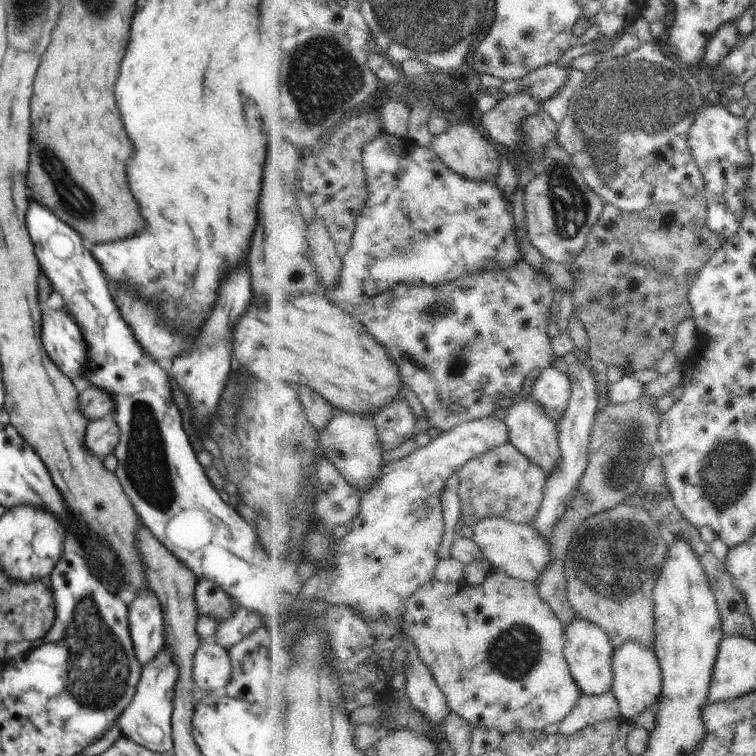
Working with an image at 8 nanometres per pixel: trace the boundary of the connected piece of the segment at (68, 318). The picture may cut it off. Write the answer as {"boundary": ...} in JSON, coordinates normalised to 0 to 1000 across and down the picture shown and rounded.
{"boundary":[[[87,407],[58,413],[54,446],[63,471],[87,497],[114,501],[115,455],[107,434]]]}

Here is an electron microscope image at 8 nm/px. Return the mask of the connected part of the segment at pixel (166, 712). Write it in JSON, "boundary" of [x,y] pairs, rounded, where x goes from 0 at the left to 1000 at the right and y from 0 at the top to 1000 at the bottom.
{"boundary":[[[222,856],[205,868],[204,873],[189,880],[187,898],[180,918],[169,937],[156,950],[160,974],[205,996],[229,995],[228,946],[230,942],[231,910],[237,901],[237,884],[228,876],[229,865]]]}

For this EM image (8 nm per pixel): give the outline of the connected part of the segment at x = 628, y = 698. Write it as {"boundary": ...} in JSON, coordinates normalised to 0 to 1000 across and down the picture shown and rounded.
{"boundary":[[[828,851],[816,858],[813,870],[815,897],[811,914],[819,923],[821,940],[833,954],[840,954],[877,923],[880,894],[872,865],[849,852]]]}

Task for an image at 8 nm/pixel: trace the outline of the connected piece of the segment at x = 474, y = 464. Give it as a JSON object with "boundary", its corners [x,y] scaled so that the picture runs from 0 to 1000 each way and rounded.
{"boundary":[[[672,583],[619,610],[607,624],[608,690],[630,701],[644,685],[669,684],[681,692],[706,694],[713,684],[726,632],[713,614],[705,612],[681,587]]]}

